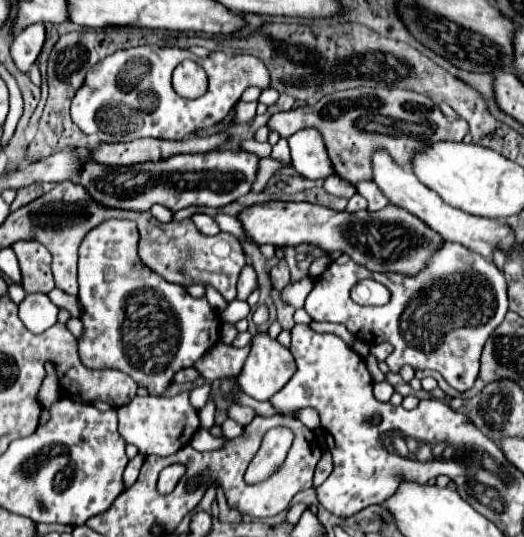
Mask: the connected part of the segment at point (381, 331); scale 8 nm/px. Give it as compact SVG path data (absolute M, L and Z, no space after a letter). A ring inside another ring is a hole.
M446 242L436 256L432 256L428 268L418 272L416 276L400 276L400 274L378 274L360 268L348 256L336 258L322 276L314 278L314 286L306 298L304 310L318 322L338 322L344 324L354 336L364 342L390 342L394 352L390 354L390 372L400 372L402 366L412 366L414 370L438 370L444 380L456 388L458 392L466 392L474 386L480 372L480 354L490 338L490 334L500 326L508 312L508 294L504 274L480 254L468 252L464 246ZM364 278L374 278L382 282L390 292L392 300L386 306L360 306L350 298L352 286L356 286Z

